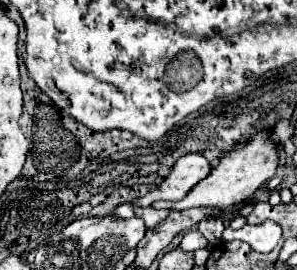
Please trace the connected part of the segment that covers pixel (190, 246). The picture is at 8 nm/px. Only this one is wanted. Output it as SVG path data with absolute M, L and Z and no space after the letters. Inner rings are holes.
M197 229L187 231L181 239L181 245L179 245L179 249L187 251L187 253L195 253L197 249L203 249L203 247L207 247L207 239Z

